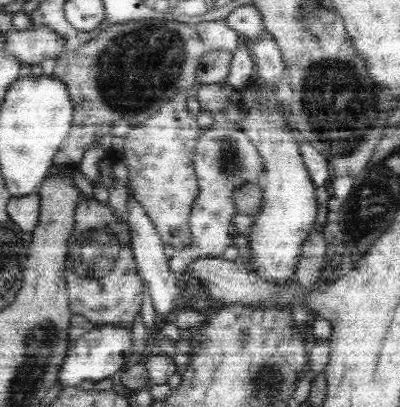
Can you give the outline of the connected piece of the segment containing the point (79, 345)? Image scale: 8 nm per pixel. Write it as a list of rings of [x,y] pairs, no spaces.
[[[98,325],[78,337],[71,345],[63,368],[60,368],[57,384],[60,390],[64,387],[80,386],[84,381],[99,381],[108,377],[116,377],[134,360],[132,331],[122,325]]]

